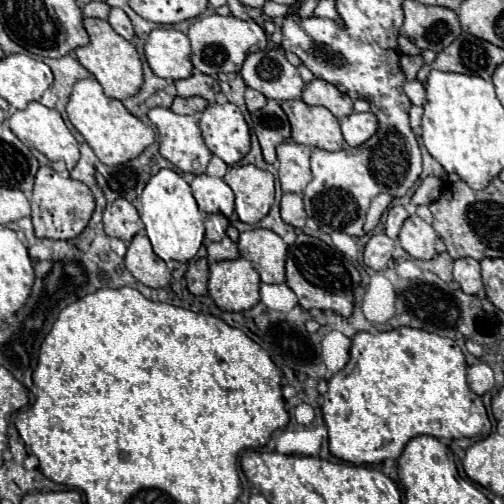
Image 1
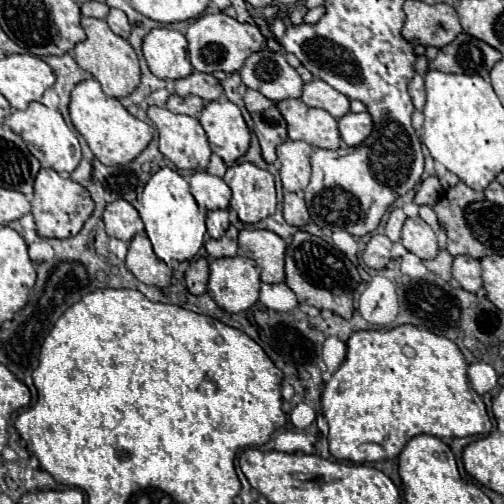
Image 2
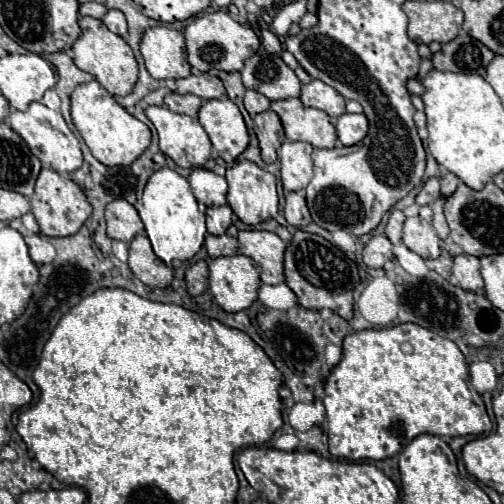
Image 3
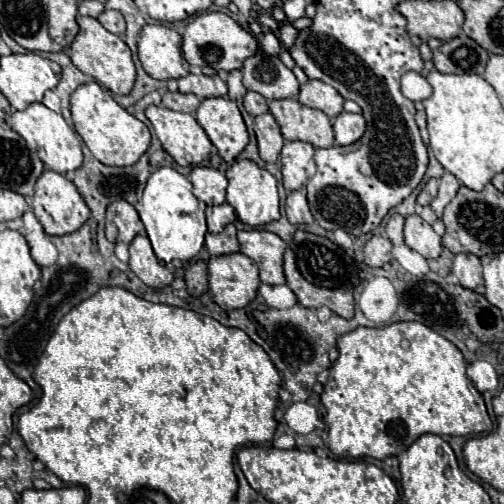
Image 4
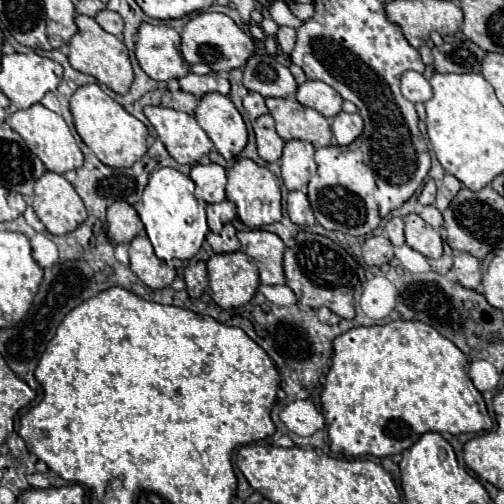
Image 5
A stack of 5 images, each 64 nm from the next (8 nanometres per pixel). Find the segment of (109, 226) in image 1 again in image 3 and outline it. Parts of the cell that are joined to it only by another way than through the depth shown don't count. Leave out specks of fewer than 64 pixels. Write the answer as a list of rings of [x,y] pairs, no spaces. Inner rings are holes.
[[[118,198],[106,206],[106,224],[108,224],[108,236],[114,240],[130,242],[138,232],[144,230],[144,224],[140,224],[140,216],[132,204],[128,204],[124,198]]]

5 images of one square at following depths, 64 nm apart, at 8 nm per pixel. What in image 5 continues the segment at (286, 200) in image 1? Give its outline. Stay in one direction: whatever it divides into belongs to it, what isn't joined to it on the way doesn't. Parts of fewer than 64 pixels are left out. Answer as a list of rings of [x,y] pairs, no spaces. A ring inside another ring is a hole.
[[[294,190],[288,194],[288,204],[286,204],[286,210],[288,210],[288,216],[294,224],[298,226],[314,226],[316,224],[316,218],[310,210],[310,204],[308,204],[308,198],[304,192],[300,190]]]

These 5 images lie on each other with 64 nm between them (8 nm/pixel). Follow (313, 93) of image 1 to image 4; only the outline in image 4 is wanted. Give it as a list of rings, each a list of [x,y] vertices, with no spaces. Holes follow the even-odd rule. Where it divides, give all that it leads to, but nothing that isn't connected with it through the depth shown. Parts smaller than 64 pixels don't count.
[[[308,80],[306,84],[302,84],[298,100],[304,106],[322,110],[328,118],[336,118],[344,108],[344,98],[332,86],[320,80]]]

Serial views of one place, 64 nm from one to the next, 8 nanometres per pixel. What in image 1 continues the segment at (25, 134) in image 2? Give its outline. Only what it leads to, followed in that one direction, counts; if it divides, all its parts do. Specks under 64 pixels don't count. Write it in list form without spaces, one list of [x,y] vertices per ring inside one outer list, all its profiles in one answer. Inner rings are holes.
[[[30,102],[26,110],[16,110],[8,118],[8,126],[32,150],[34,158],[38,160],[38,170],[40,166],[50,166],[56,172],[70,172],[76,166],[80,158],[78,142],[54,108],[46,108],[40,102]]]

